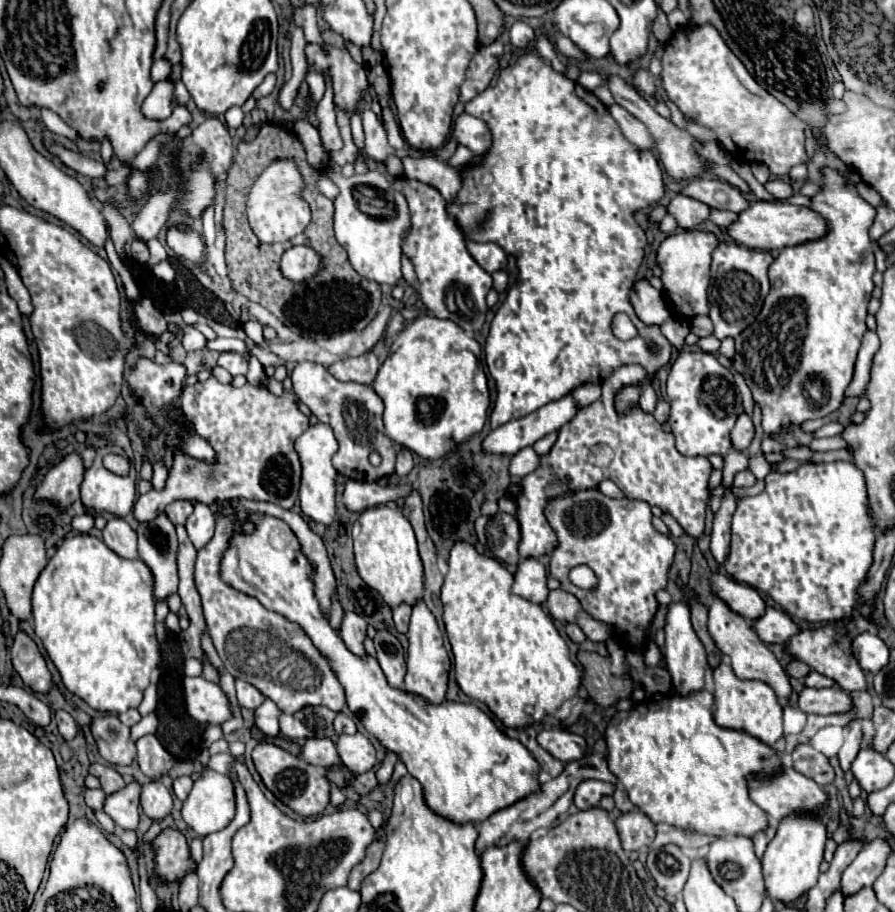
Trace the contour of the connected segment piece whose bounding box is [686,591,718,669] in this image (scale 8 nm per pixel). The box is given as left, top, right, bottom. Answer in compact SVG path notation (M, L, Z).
M686 591L686 595L688 595L690 607L692 607L692 625L694 625L694 631L696 631L698 639L702 641L702 645L704 645L704 649L706 649L706 653L708 653L708 665L710 665L710 669L714 669L714 667L716 667L718 649L716 649L716 645L714 645L714 641L710 639L710 633L708 633L708 629L706 629L706 619L708 619L706 607L696 601L696 597L694 597L692 591Z

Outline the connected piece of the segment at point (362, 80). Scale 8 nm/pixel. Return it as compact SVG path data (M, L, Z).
M306 45L306 55L310 69L316 69L320 73L328 73L334 83L334 103L340 105L346 113L354 109L358 103L362 91L370 87L368 81L368 69L358 65L348 51L334 49L330 45Z

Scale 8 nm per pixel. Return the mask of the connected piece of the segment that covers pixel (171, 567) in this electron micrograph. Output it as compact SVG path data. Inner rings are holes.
M162 513L150 523L140 523L136 533L140 559L148 565L154 577L154 595L158 599L166 599L170 593L178 591L178 539L174 525Z

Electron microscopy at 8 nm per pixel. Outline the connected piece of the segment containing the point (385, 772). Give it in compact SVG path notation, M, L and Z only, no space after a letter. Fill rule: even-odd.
M388 753L388 757L384 759L382 767L378 769L376 777L378 777L378 783L388 783L390 781L390 775L392 775L392 769L394 769L394 763L396 763L396 755L394 753Z

